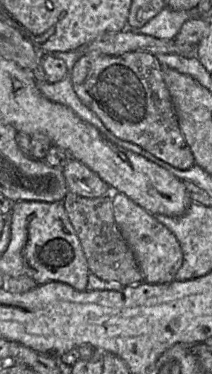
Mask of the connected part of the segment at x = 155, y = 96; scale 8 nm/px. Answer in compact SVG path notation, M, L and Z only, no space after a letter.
M142 51L118 56L87 53L74 64L72 83L80 100L118 138L140 146L180 170L196 164L179 127L162 65L156 55Z

